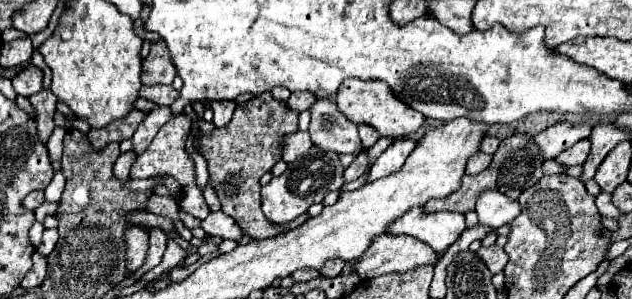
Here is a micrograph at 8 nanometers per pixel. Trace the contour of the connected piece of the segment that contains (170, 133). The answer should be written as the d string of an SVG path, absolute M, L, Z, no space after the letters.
M179 114L173 118L173 122L167 122L167 126L163 126L157 132L157 136L149 144L149 148L141 156L137 156L135 166L131 168L131 178L149 178L155 174L167 174L167 176L175 178L185 192L185 196L181 200L181 210L203 220L209 214L209 208L205 204L203 192L195 186L195 166L193 166L193 160L189 158L189 154L185 152L185 142L187 142L187 136L191 134L191 126L193 126L191 118L185 114Z

